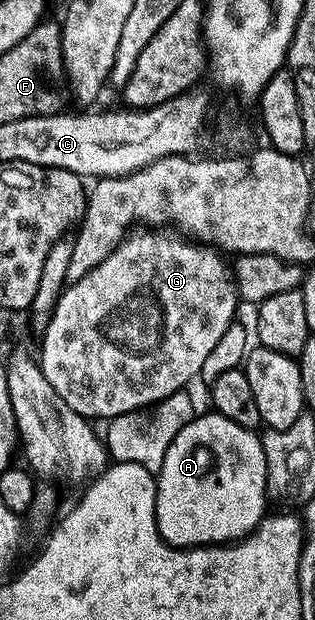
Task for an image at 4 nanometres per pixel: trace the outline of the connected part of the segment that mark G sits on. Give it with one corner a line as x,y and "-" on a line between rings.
142,228
139,231
139,234
127,233
124,241
107,258
100,260
100,264
96,264
96,268
92,268
80,280
67,285
58,298
48,328
40,335
40,342
42,342
40,365
48,384
52,384
56,396
69,413
79,414
81,418
87,420
95,420
94,418
109,420
121,414
142,412
163,402
177,390
186,390
189,382
201,375
204,360
212,352
212,348
216,348
220,336
224,336
230,323
235,321
237,314
234,313
237,312
238,306
240,307
238,289
234,287
228,262
222,259
225,257
215,247
209,244
199,244
177,232
159,232
154,228

